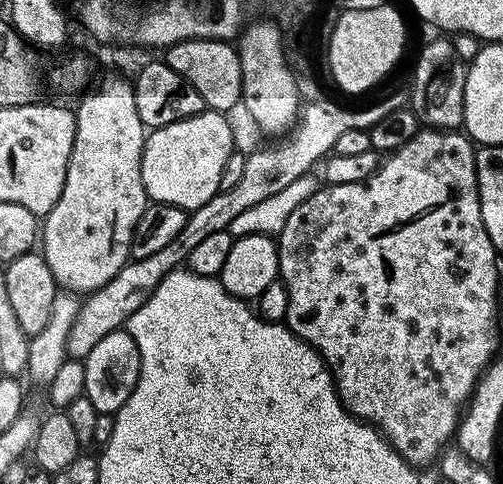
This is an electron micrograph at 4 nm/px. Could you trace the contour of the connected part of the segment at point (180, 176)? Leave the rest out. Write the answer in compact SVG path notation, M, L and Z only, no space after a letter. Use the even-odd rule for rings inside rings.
M205 109L201 115L147 132L140 172L152 203L169 203L191 213L218 194L227 161L234 155L228 118L227 114Z

